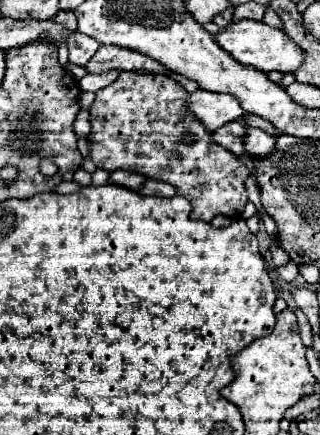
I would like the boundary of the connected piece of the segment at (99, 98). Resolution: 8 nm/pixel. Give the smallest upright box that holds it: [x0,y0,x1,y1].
[89,71,249,221]

